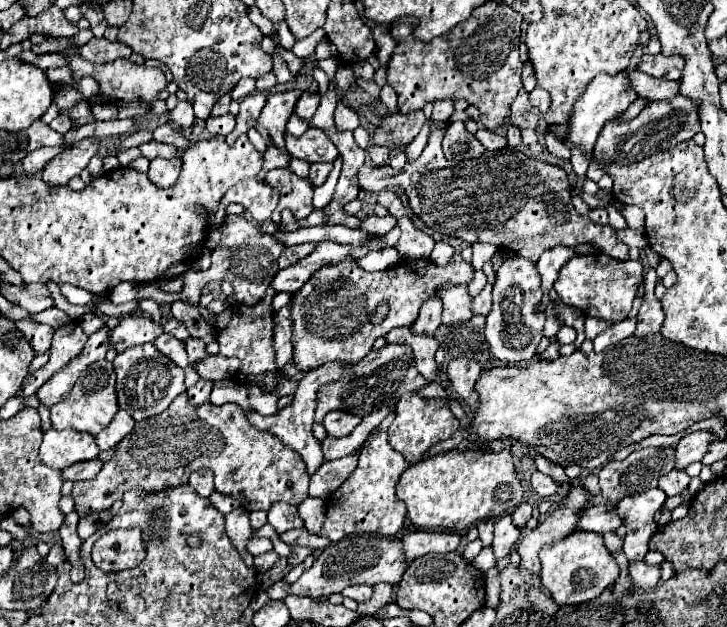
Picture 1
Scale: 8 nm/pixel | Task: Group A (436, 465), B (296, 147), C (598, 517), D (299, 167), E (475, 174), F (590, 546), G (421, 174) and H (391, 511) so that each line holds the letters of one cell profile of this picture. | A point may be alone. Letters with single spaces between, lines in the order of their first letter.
A
B
C
D
E G
F
H

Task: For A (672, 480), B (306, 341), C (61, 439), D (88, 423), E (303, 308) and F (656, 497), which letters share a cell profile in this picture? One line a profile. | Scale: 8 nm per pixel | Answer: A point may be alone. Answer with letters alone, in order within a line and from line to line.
A
B E
C
D
F

